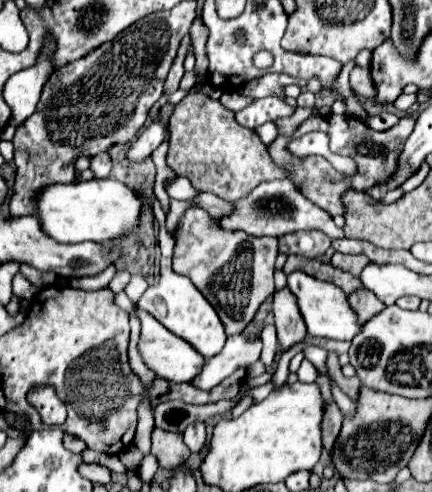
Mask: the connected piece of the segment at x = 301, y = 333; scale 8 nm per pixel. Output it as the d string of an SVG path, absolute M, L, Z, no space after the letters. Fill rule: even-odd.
M288 287L274 293L272 311L274 311L274 325L278 331L278 343L282 351L308 337L304 329L304 319L300 317L300 309L296 305L296 297L292 297Z

